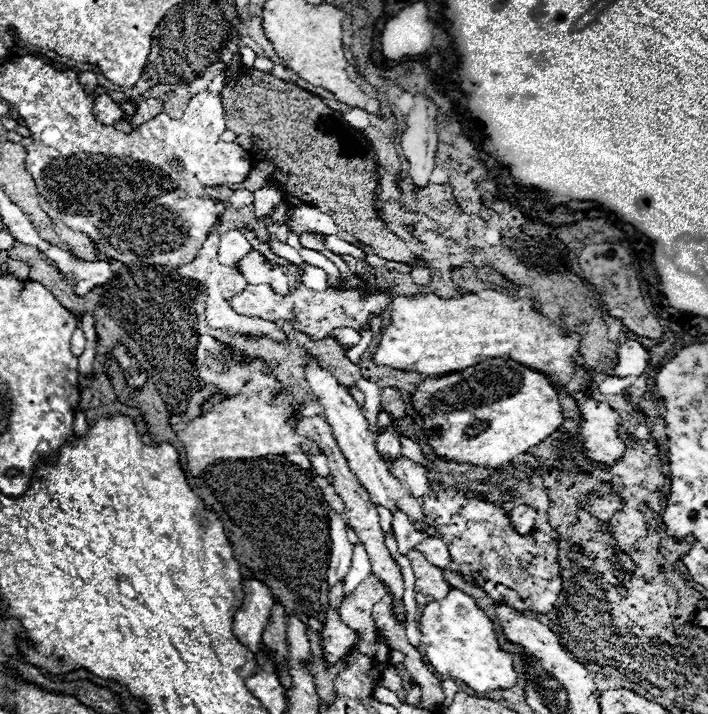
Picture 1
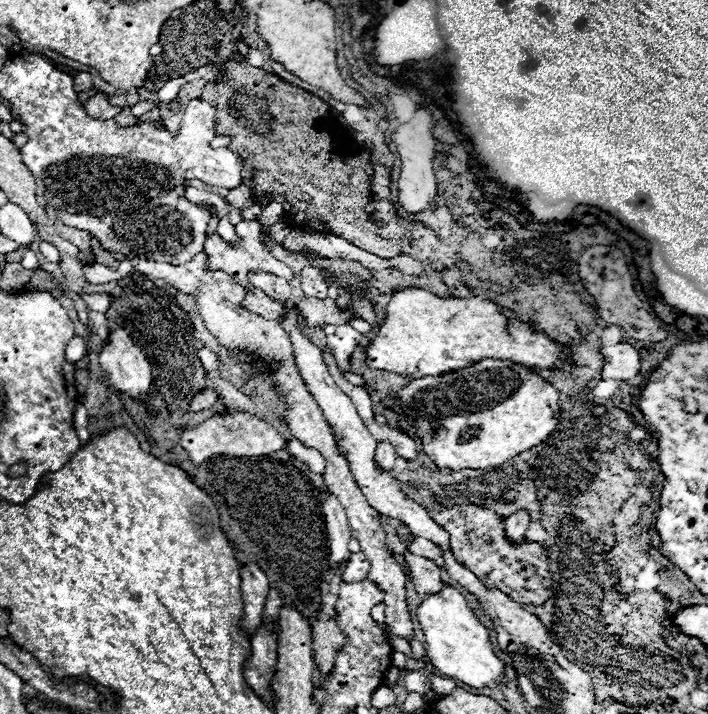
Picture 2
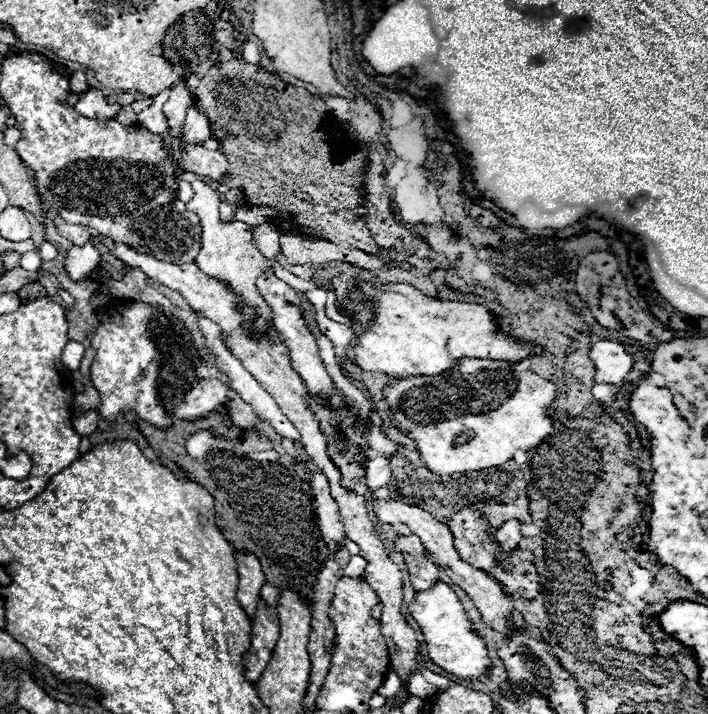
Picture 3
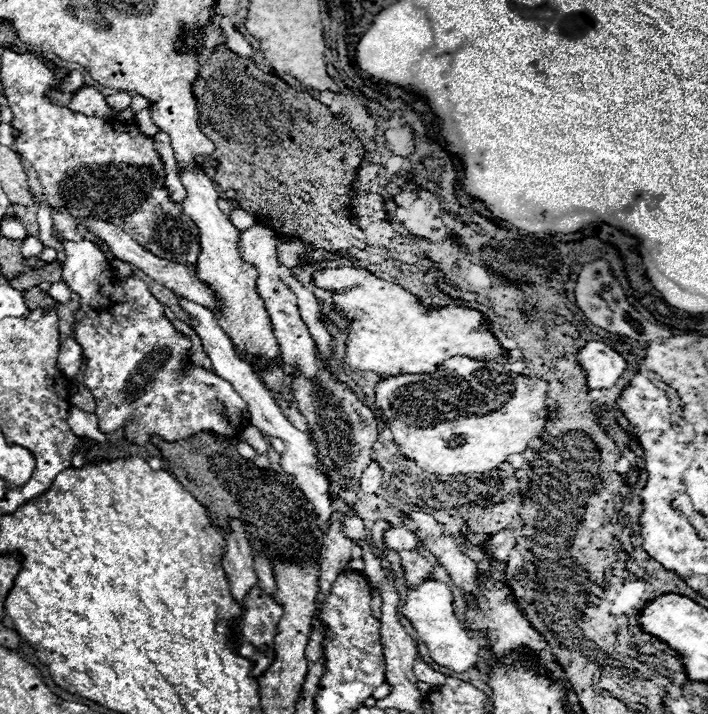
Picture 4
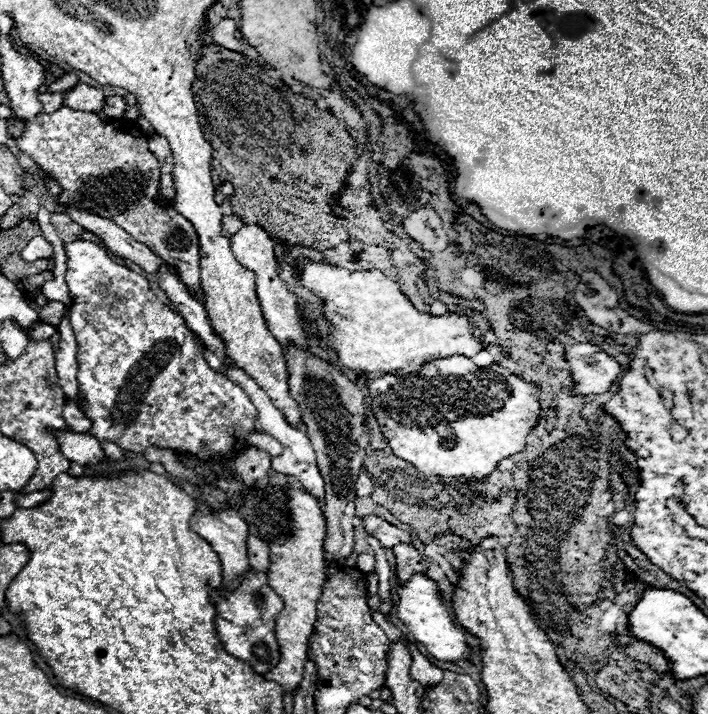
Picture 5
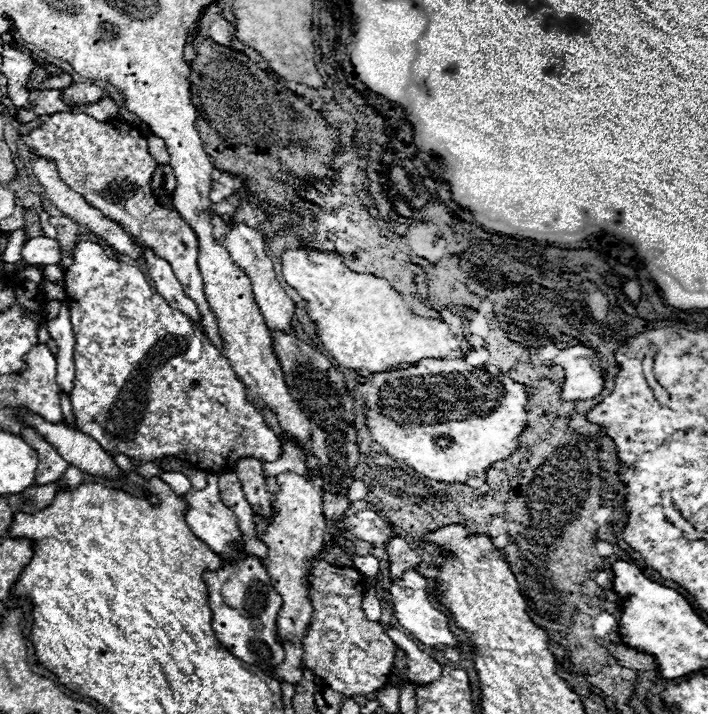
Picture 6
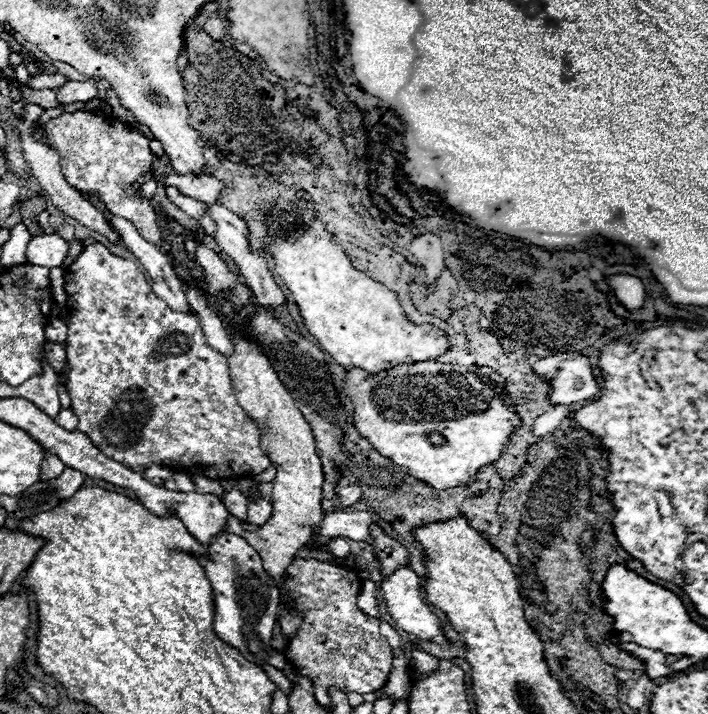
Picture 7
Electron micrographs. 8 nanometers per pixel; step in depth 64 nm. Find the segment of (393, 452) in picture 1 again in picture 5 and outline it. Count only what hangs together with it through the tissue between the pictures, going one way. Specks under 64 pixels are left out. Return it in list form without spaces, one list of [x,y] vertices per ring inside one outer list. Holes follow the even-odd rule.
[[[360,474],[360,478],[356,480],[356,498],[362,498],[362,496],[370,496],[372,494],[372,480],[368,474]]]

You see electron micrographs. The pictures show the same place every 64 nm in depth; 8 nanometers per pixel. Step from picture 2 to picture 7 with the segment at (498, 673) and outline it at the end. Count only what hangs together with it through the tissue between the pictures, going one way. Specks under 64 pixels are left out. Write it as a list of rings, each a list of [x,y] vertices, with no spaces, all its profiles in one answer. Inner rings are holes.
[[[402,566],[402,568],[396,568],[390,576],[386,576],[382,580],[382,584],[380,584],[380,594],[382,594],[382,600],[386,602],[388,614],[392,616],[396,626],[402,628],[404,632],[414,634],[414,636],[424,638],[424,640],[430,640],[430,638],[442,634],[438,616],[434,612],[430,612],[430,608],[428,608],[428,604],[424,600],[422,580],[420,580],[420,576],[412,568]]]

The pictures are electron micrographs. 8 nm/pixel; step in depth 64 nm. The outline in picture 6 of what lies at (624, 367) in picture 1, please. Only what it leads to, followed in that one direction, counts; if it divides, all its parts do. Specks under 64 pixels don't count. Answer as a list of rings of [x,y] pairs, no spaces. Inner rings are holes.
[[[586,346],[566,348],[556,358],[548,360],[548,364],[560,364],[566,370],[560,398],[568,402],[598,396],[604,386],[602,368],[598,366],[598,362],[598,354]]]

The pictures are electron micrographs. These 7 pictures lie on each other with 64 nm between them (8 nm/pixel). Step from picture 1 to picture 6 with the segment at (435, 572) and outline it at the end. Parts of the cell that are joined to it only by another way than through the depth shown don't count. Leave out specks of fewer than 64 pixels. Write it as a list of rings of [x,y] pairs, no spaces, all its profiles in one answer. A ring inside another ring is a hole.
[[[392,538],[388,544],[384,544],[384,550],[388,554],[390,578],[398,578],[398,576],[402,576],[404,570],[416,568],[420,564],[420,556],[402,538]]]

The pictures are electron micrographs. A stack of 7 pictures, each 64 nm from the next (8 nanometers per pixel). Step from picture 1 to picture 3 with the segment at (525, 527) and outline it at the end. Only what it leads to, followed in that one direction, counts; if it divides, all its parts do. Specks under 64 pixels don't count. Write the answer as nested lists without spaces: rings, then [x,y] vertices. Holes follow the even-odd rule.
[[[510,520],[510,522],[506,522],[506,524],[496,532],[496,540],[500,540],[500,548],[502,548],[504,552],[510,552],[512,548],[518,546],[518,542],[520,542],[520,538],[522,538],[520,526],[522,526],[522,524],[520,524],[518,520]]]

